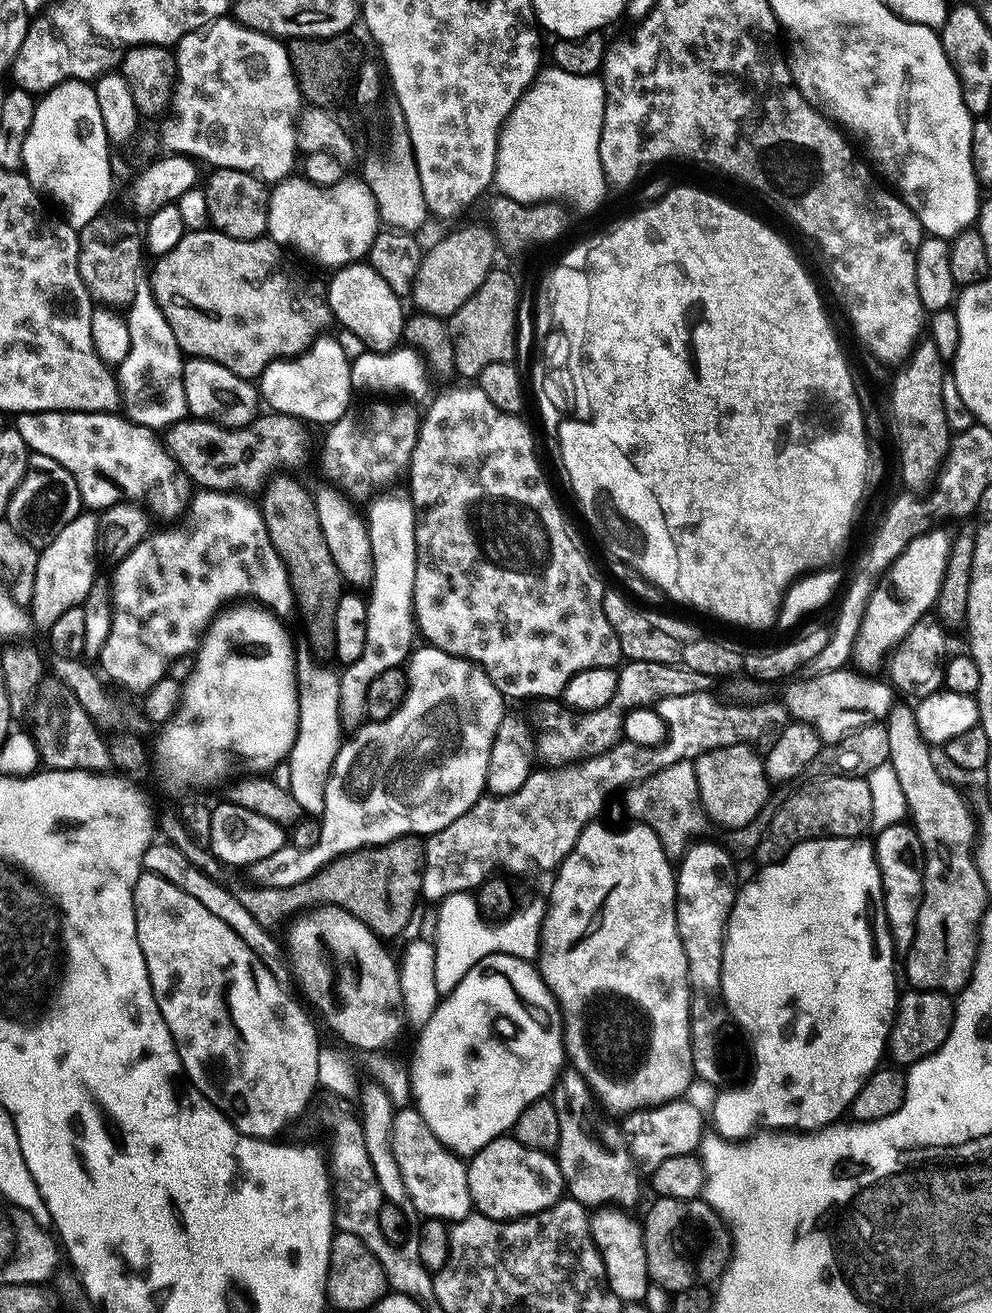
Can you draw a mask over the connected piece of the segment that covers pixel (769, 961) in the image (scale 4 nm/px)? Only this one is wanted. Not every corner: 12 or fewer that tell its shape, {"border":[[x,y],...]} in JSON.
{"border":[[868,838],[737,891],[722,986],[756,1069],[726,1140],[819,1130],[881,1067],[892,935]]}

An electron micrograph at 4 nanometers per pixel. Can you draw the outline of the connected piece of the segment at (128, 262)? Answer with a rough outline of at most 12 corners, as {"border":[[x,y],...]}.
{"border":[[124,216],[79,229],[78,270],[97,305],[131,305],[142,228]]}

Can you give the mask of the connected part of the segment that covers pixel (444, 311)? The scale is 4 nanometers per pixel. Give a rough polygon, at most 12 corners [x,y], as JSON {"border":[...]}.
{"border":[[472,224],[421,255],[411,303],[451,318],[493,272],[491,227]]}

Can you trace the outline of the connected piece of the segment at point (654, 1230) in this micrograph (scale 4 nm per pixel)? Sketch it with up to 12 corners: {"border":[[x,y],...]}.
{"border":[[662,1196],[642,1216],[649,1281],[669,1294],[719,1281],[720,1213]]}

